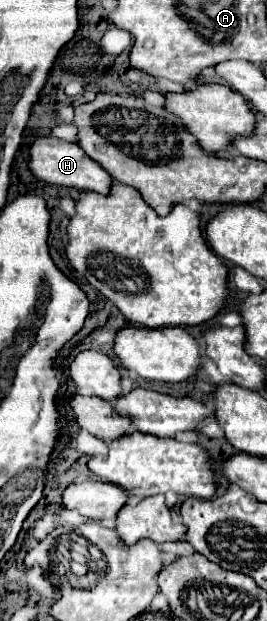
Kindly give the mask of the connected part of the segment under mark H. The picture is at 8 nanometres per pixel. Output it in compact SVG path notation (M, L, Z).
M54 136L34 140L34 144L30 146L30 170L44 182L76 190L110 194L110 188L114 186L114 178L98 162L94 162L78 144L70 144Z

